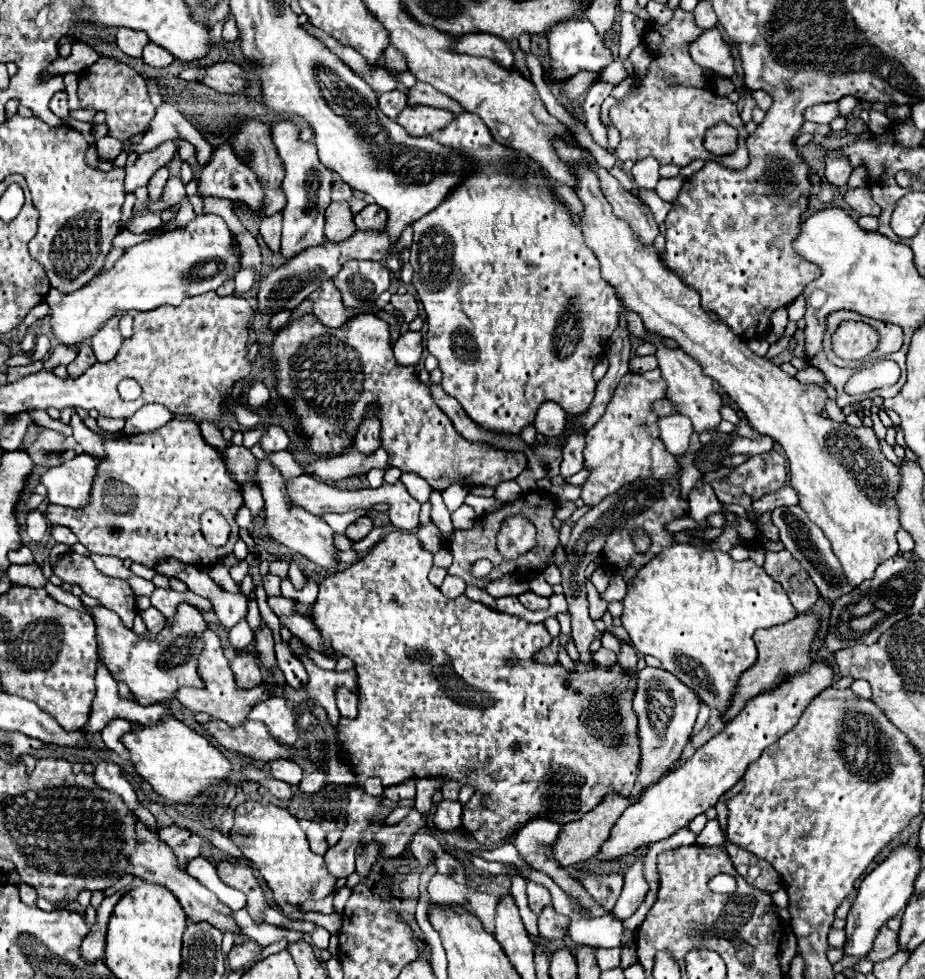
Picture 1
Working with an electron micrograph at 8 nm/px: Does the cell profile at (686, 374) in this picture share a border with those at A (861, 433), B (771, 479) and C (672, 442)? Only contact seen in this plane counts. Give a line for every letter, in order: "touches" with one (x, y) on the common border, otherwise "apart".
A: touches (698, 363)
B: apart
C: touches (687, 418)

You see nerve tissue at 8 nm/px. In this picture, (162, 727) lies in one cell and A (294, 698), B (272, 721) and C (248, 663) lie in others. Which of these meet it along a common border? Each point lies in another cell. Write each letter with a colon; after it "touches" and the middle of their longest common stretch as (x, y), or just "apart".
A: apart
B: apart
C: apart

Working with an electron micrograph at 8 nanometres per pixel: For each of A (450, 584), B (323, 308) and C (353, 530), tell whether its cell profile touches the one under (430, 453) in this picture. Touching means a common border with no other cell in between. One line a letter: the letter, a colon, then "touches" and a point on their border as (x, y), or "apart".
A: apart
B: touches (323, 323)
C: apart

